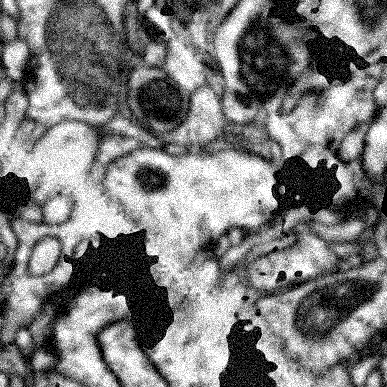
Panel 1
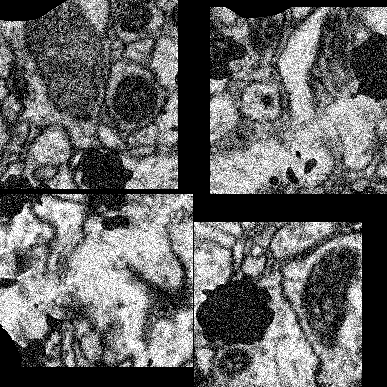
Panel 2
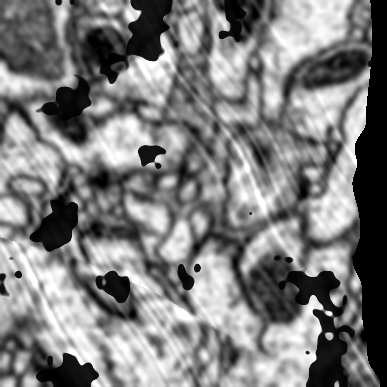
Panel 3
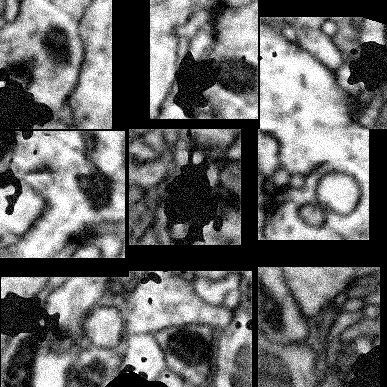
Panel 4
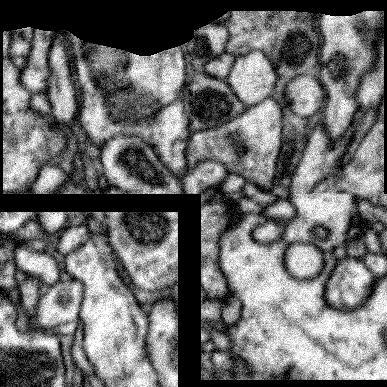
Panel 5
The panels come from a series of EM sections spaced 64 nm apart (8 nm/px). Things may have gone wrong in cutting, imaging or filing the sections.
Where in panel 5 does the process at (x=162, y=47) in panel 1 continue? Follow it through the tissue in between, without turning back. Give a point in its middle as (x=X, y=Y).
(x=220, y=66)

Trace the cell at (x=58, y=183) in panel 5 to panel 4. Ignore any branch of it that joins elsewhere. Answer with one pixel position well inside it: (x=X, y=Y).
(x=363, y=347)

